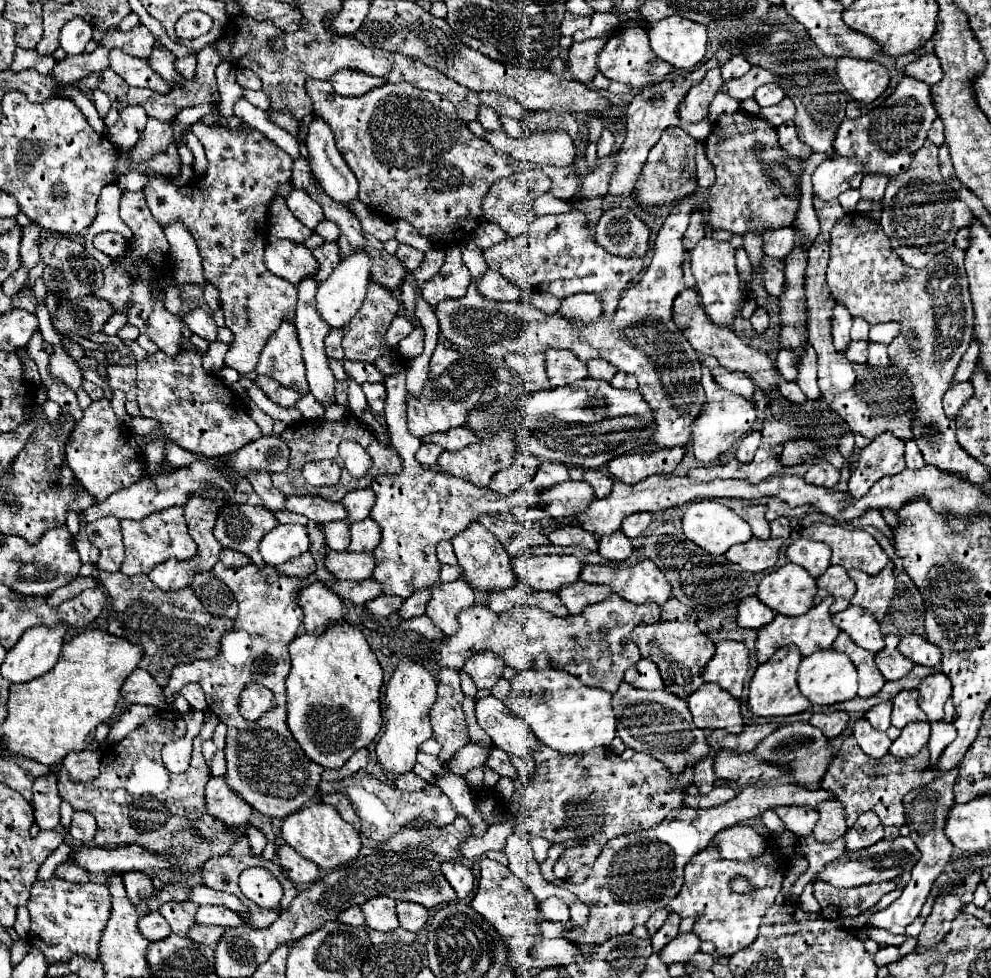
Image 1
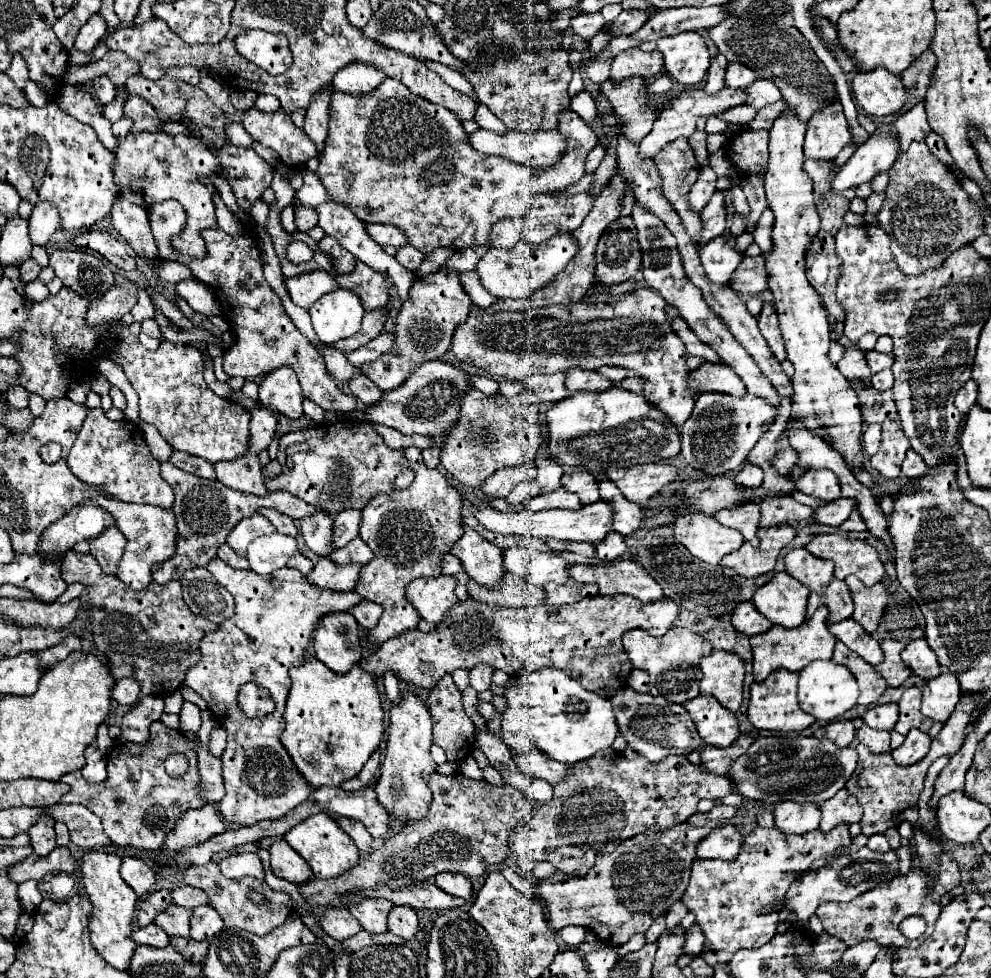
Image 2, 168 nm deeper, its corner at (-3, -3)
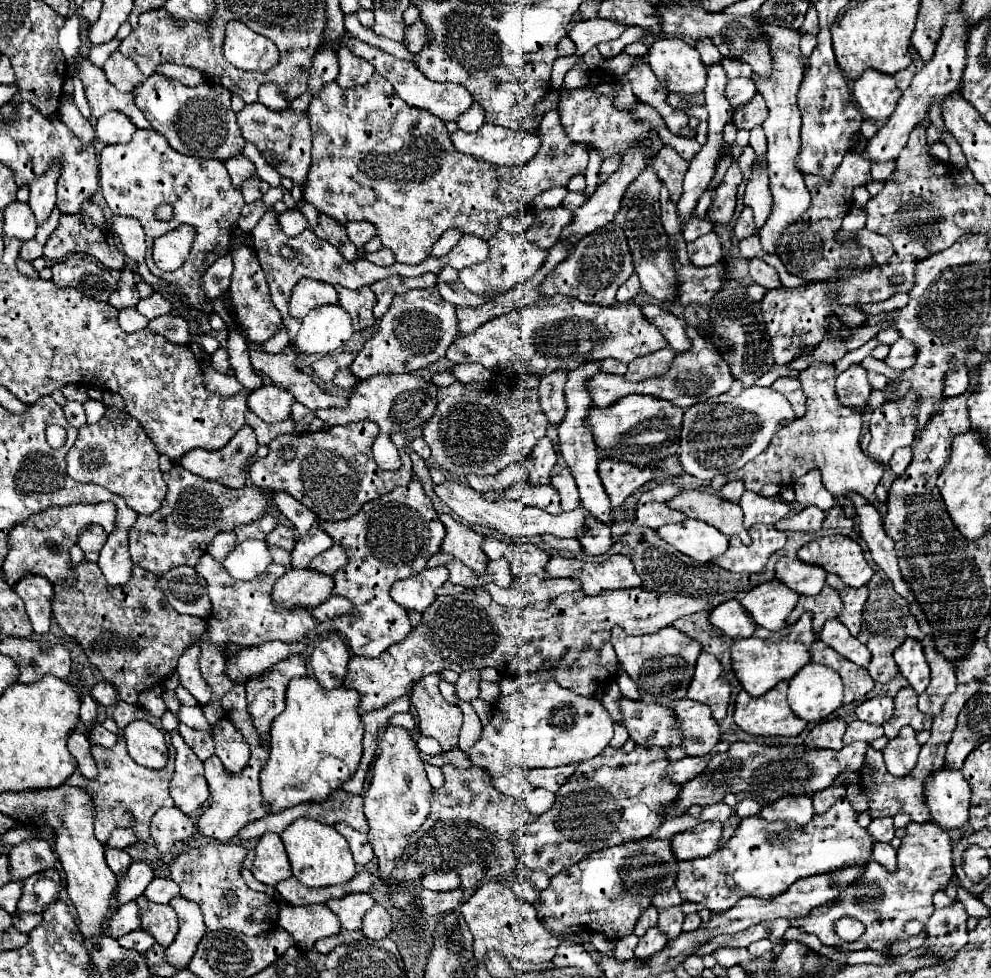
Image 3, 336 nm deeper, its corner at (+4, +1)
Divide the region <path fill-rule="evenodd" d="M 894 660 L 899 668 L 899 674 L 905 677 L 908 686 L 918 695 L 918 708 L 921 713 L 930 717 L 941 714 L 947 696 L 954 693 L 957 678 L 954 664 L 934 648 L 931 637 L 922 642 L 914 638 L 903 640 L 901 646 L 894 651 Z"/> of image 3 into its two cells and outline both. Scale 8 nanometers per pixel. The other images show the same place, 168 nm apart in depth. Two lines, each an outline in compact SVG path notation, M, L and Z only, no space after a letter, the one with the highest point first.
M931 637L922 641L926 661L930 668L930 683L928 687L918 695L918 708L921 713L930 717L941 714L947 696L954 693L957 678L954 664L946 660L945 656L934 648Z
M914 638L903 640L894 651L894 660L899 674L905 677L908 686L921 695L930 683L930 668L926 661L922 642Z

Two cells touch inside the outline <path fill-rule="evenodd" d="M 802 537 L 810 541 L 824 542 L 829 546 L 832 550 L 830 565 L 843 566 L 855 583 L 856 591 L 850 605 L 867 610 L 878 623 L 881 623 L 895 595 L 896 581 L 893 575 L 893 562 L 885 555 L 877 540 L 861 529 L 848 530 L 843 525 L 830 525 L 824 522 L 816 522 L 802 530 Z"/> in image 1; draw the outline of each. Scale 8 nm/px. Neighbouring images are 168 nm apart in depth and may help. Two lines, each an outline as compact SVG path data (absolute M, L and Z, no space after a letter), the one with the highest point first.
M816 522L816 524L802 530L802 537L808 538L810 541L824 542L828 545L829 549L832 550L830 565L843 566L845 570L857 569L865 572L868 576L877 576L890 562L889 557L885 555L885 551L879 546L877 540L861 529L848 530L843 525Z
M893 562L887 563L877 576L868 576L857 569L847 570L847 575L856 586L850 605L867 610L878 623L881 623L896 591Z

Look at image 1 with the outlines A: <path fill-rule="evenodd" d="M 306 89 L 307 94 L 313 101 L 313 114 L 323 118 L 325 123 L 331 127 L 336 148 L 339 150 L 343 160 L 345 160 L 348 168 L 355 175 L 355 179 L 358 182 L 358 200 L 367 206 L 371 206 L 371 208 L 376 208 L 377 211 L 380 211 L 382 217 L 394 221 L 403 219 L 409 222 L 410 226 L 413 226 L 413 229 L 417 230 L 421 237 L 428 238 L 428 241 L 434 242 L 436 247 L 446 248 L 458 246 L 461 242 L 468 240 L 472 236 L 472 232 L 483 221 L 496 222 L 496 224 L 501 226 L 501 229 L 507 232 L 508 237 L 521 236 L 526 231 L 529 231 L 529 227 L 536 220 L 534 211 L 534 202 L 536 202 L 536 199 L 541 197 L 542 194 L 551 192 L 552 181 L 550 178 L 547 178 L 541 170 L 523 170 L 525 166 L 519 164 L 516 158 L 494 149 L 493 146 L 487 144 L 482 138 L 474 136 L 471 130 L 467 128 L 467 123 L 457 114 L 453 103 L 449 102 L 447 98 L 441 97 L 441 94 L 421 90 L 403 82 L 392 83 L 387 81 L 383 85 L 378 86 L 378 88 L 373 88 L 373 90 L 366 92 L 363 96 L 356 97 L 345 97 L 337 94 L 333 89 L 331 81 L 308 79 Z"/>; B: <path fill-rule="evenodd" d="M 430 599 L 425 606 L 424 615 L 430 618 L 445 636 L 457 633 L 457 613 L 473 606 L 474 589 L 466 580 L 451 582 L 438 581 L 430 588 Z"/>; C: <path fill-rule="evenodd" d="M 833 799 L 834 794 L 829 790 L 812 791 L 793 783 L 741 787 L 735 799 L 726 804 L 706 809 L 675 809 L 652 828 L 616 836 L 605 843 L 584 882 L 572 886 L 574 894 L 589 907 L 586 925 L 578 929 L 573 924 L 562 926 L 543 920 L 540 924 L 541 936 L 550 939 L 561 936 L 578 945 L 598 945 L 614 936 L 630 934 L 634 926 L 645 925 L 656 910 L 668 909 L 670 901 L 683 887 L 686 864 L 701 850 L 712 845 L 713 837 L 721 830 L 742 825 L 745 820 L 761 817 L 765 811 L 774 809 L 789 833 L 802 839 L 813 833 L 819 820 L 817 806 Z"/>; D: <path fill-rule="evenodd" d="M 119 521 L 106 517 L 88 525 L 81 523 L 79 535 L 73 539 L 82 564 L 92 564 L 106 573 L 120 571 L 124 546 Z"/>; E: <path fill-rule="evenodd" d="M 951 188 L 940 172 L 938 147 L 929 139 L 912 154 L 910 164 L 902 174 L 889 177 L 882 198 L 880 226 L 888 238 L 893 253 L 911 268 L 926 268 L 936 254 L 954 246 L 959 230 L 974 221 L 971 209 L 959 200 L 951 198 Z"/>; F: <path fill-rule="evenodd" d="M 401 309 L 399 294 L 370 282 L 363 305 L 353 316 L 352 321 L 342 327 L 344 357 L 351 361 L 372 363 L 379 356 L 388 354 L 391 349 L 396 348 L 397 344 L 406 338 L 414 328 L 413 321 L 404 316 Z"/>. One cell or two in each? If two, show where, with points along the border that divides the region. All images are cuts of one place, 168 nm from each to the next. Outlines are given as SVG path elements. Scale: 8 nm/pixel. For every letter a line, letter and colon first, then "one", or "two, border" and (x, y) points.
A: two, border (523, 170), (501, 178), (490, 186), (481, 205), (484, 220)
B: one
C: two, border (773, 808), (778, 805), (794, 804), (815, 808)
D: two, border (86, 525), (84, 527), (85, 536), (97, 549), (96, 565)
E: one
F: two, border (401, 312), (390, 322), (383, 335), (384, 343), (392, 348)

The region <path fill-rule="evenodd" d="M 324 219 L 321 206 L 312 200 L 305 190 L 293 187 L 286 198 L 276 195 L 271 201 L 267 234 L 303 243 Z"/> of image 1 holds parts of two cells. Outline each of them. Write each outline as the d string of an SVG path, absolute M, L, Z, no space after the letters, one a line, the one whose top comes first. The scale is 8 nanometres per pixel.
M293 187L285 200L293 216L311 231L314 231L317 224L325 219L321 206L315 200L312 200L305 190Z
M275 196L268 211L267 234L279 239L288 239L298 243L305 242L311 236L312 231L301 224L291 210L289 210L285 198Z

